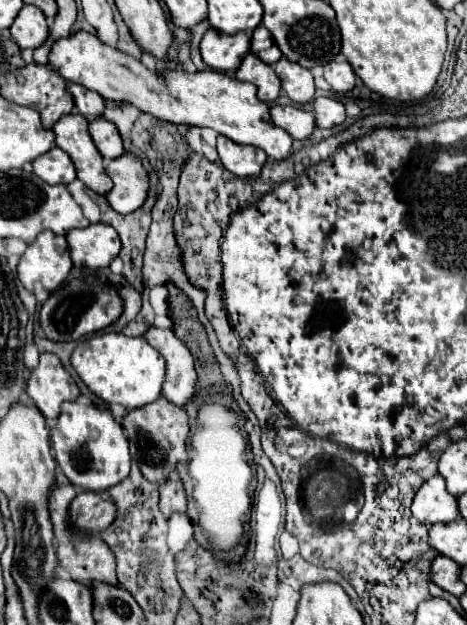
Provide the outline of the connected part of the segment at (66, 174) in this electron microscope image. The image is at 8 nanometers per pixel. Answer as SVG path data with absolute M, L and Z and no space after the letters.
M52 147L48 153L40 155L34 161L34 173L46 181L46 183L72 183L76 179L76 169L72 159L60 149L60 147Z

